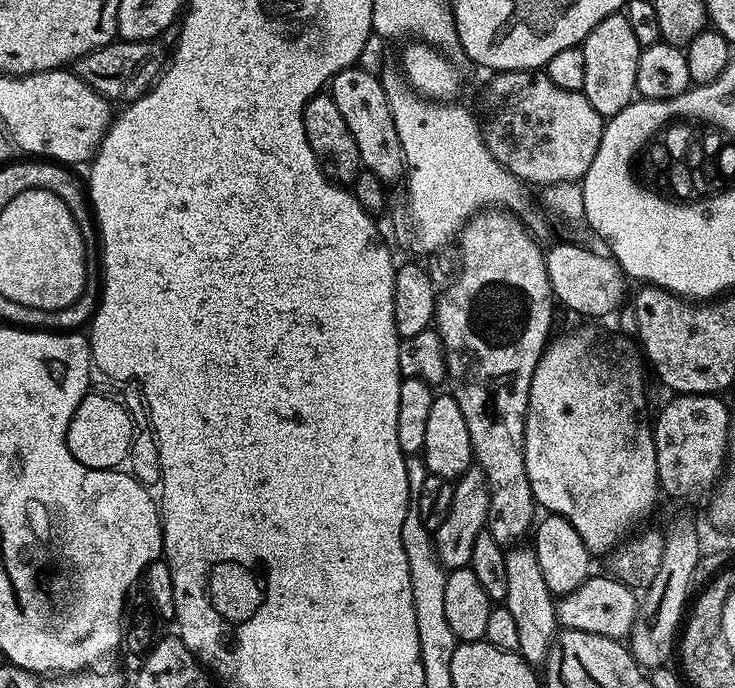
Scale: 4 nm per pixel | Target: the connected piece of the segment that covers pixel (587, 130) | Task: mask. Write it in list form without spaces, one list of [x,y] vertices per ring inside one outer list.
[[[540,70],[498,72],[491,78],[484,88],[479,112],[485,146],[490,154],[531,186],[583,181],[590,162],[594,162],[594,154],[598,154],[598,142],[602,142],[606,123],[583,92],[554,86]]]

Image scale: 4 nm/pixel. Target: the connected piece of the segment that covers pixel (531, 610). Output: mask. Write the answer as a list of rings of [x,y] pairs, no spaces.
[[[512,546],[507,549],[504,553],[506,558],[506,598],[502,601],[503,607],[510,610],[510,615],[514,617],[514,623],[518,625],[518,652],[524,657],[524,661],[527,664],[533,666],[543,665],[544,661],[548,659],[548,651],[552,645],[553,640],[556,639],[556,634],[558,631],[558,625],[556,622],[556,600],[554,599],[554,594],[546,586],[546,578],[542,578],[542,566],[538,566],[538,558],[536,557],[535,547],[528,546],[528,548],[516,548],[520,546]]]

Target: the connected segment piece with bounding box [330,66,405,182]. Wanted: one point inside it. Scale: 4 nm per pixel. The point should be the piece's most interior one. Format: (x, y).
(359, 95)

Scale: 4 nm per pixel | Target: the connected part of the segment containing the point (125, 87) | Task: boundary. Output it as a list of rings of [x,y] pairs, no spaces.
[[[117,39],[115,42],[102,46],[90,54],[81,56],[78,61],[78,75],[98,95],[103,96],[109,102],[115,102],[115,100],[124,100],[123,102],[137,100],[139,96],[145,96],[148,93],[149,88],[159,80],[161,72],[166,67],[166,52],[164,56],[163,50],[158,45],[159,43],[150,40]]]

